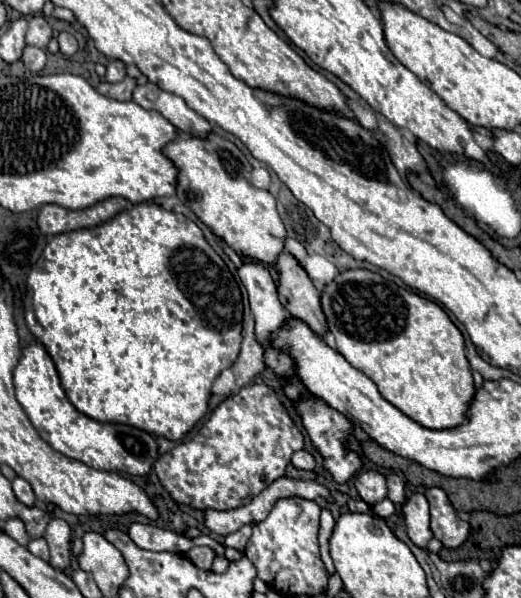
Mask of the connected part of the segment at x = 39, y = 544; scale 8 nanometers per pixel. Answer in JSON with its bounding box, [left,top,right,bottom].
[27,539,49,561]

